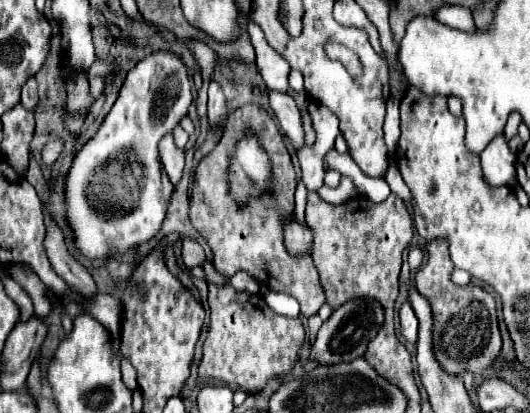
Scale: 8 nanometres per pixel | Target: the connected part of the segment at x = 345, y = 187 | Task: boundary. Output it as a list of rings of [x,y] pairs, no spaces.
[[[342,176],[338,188],[328,188],[328,186],[323,184],[317,193],[319,196],[322,196],[324,200],[332,202],[333,205],[339,205],[351,199],[352,196],[358,196],[358,188],[356,188],[356,184],[352,182],[352,178]]]

